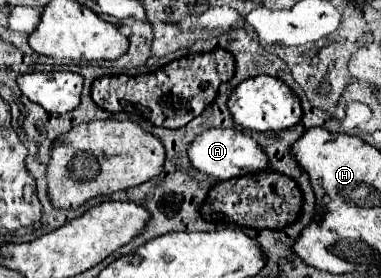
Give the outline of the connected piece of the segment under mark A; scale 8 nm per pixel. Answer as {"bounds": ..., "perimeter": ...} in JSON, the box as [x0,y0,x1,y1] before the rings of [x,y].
{"bounds":[188,128,268,180],"perimeter":[[[208,128],[204,130],[188,148],[190,162],[196,170],[214,176],[216,180],[230,180],[252,172],[262,172],[268,168],[268,156],[264,148],[248,134],[236,128]]]}

